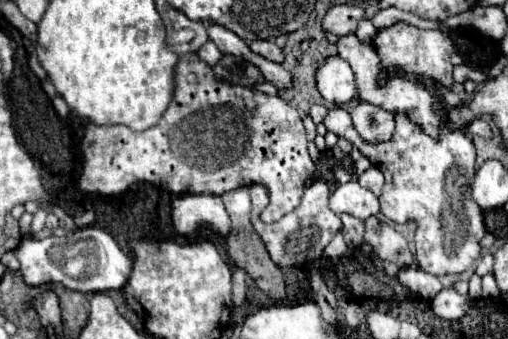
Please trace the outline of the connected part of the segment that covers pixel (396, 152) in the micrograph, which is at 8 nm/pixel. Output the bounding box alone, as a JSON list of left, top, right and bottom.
[324,105,486,275]

